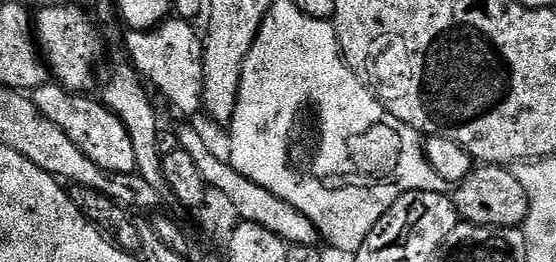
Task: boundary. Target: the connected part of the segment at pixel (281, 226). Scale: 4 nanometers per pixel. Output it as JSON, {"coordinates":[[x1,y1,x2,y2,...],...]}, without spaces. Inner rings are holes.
{"coordinates":[[181,123,183,124,174,127,174,132,177,138,179,138,180,151,190,154,195,161,195,166,199,169,199,174,203,175,205,182,221,193,226,194,227,198,234,203,238,217,242,221,263,225,265,229,271,230,271,234,275,234,279,239,285,241,286,245,316,245,318,243,319,233,317,227,301,212,295,210,295,206,291,206,286,200,279,199,277,195,271,194,265,187,251,182,245,175,239,174,232,164,225,161,222,157,221,159,218,158,210,146,205,143,202,134,191,125,193,123]]}

